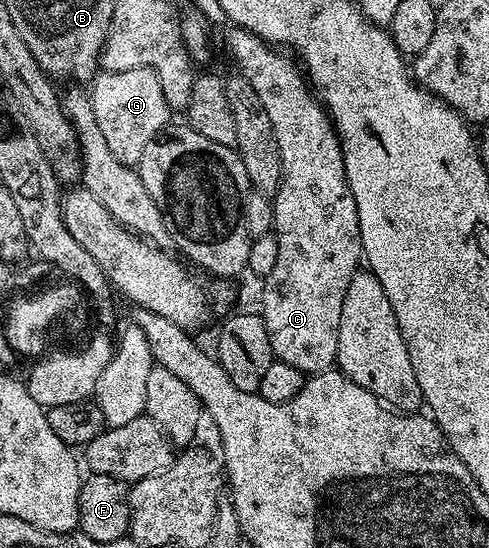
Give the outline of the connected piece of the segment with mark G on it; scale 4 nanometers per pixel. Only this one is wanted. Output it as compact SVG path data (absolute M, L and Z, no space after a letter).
M134 67L124 71L100 70L90 84L89 94L93 117L97 117L97 126L101 128L105 141L109 141L113 157L128 165L138 164L141 149L145 149L151 138L169 123L169 108L155 70L151 67Z

